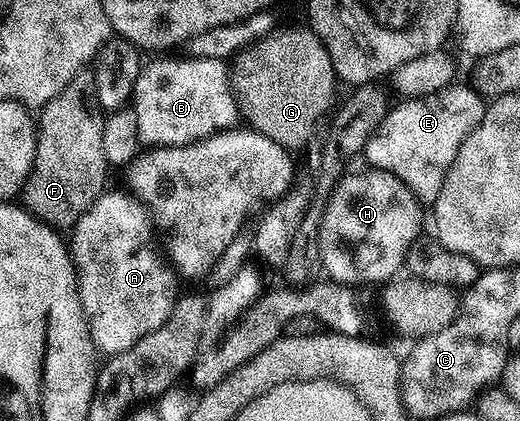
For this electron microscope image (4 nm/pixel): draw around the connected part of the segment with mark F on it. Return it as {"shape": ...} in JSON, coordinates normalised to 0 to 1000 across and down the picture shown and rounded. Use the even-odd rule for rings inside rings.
{"shape":[[[179,164],[156,166],[69,280],[73,352],[65,397],[38,463],[48,496],[113,551],[133,549],[206,449],[200,380],[200,264],[188,247]]]}

